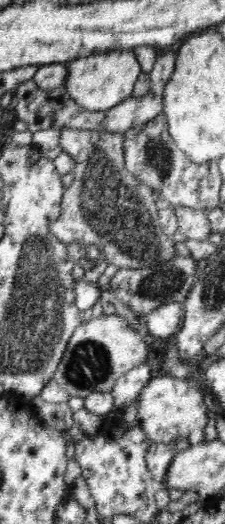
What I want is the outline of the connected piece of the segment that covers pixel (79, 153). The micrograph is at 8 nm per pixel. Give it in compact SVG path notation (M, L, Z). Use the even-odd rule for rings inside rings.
M63 128L60 129L59 146L63 152L75 160L75 168L72 172L75 180L70 187L67 187L63 195L59 219L50 227L50 233L58 241L64 244L82 242L85 247L96 245L99 251L104 251L107 263L113 263L119 268L152 267L177 257L173 248L174 240L163 234L157 224L157 194L127 172L124 161L123 132Z

